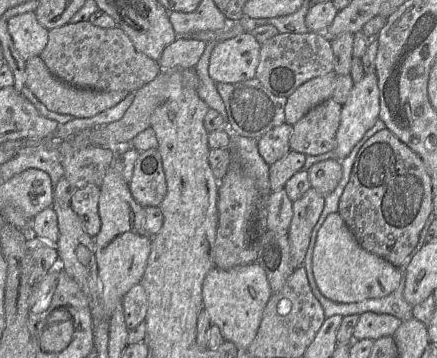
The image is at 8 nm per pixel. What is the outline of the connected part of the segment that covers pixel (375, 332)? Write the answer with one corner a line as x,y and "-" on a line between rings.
366,312
360,315
352,337
355,341
375,341
384,336
393,336
401,323
402,320
389,314

